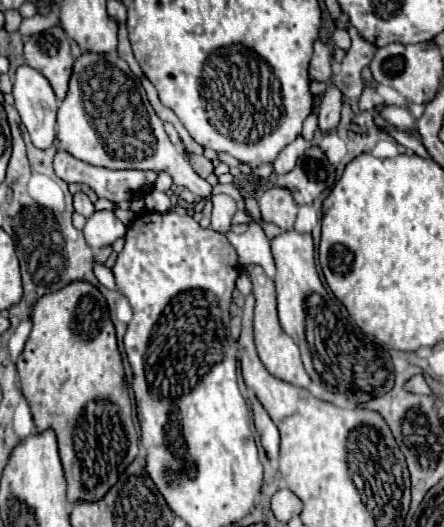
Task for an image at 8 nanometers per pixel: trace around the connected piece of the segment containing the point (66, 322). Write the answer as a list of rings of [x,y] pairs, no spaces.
[[[84,280],[44,294],[32,310],[32,332],[16,362],[22,394],[30,400],[36,428],[42,432],[54,428],[58,436],[60,458],[68,480],[68,500],[98,500],[118,480],[118,474],[136,458],[138,436],[132,422],[132,404],[126,386],[122,356],[118,352],[116,330],[110,320],[108,304],[102,292]]]

